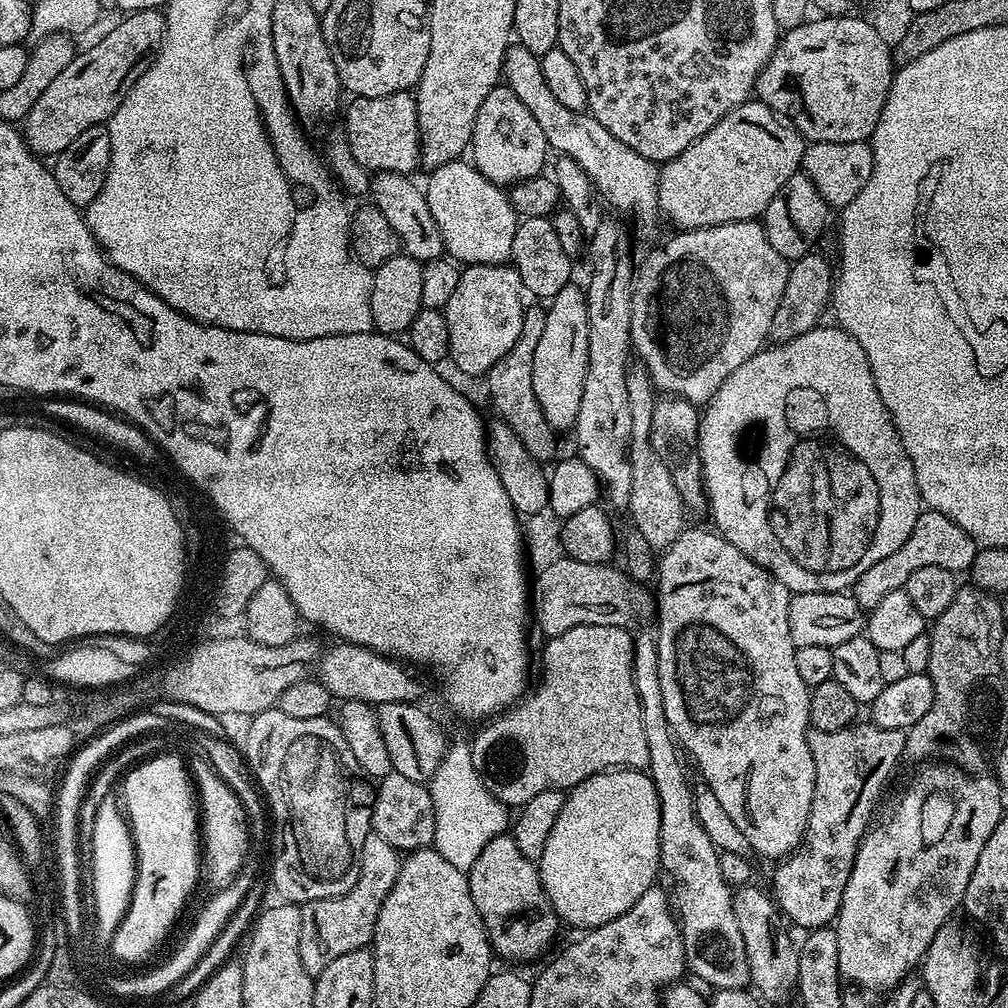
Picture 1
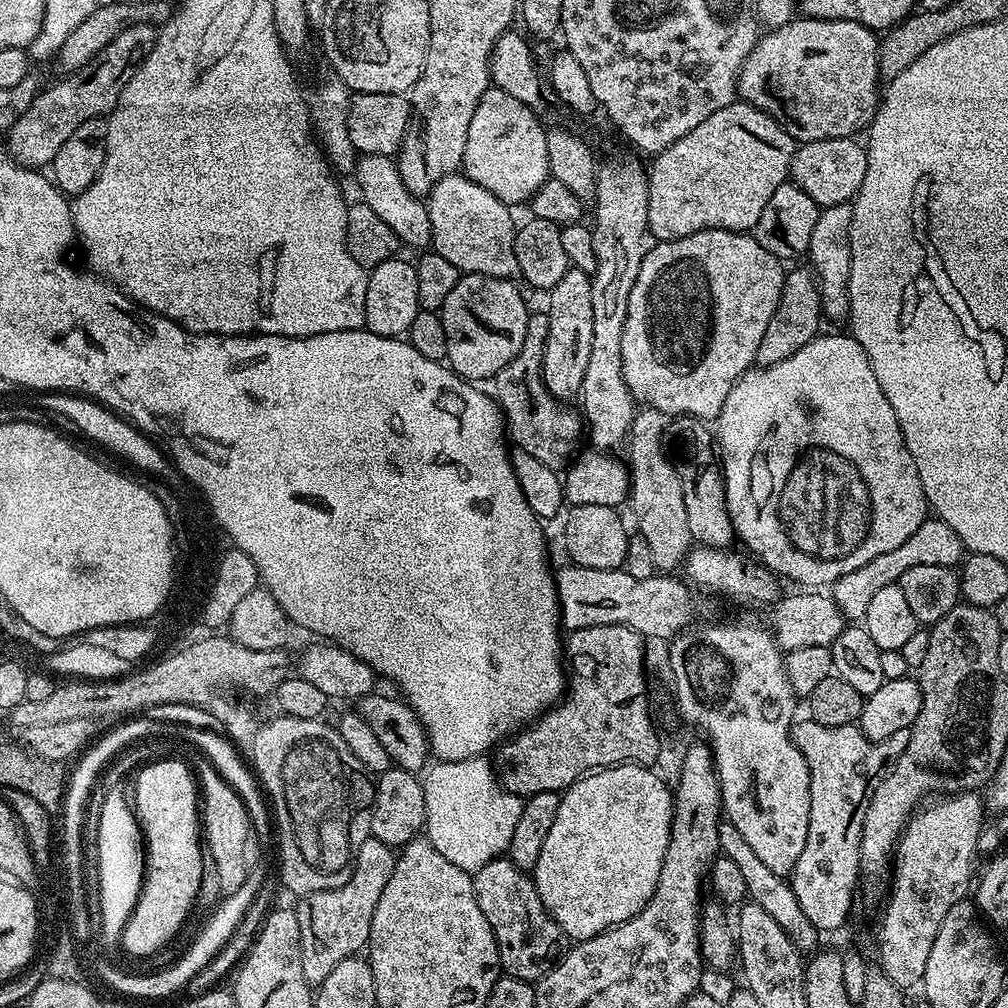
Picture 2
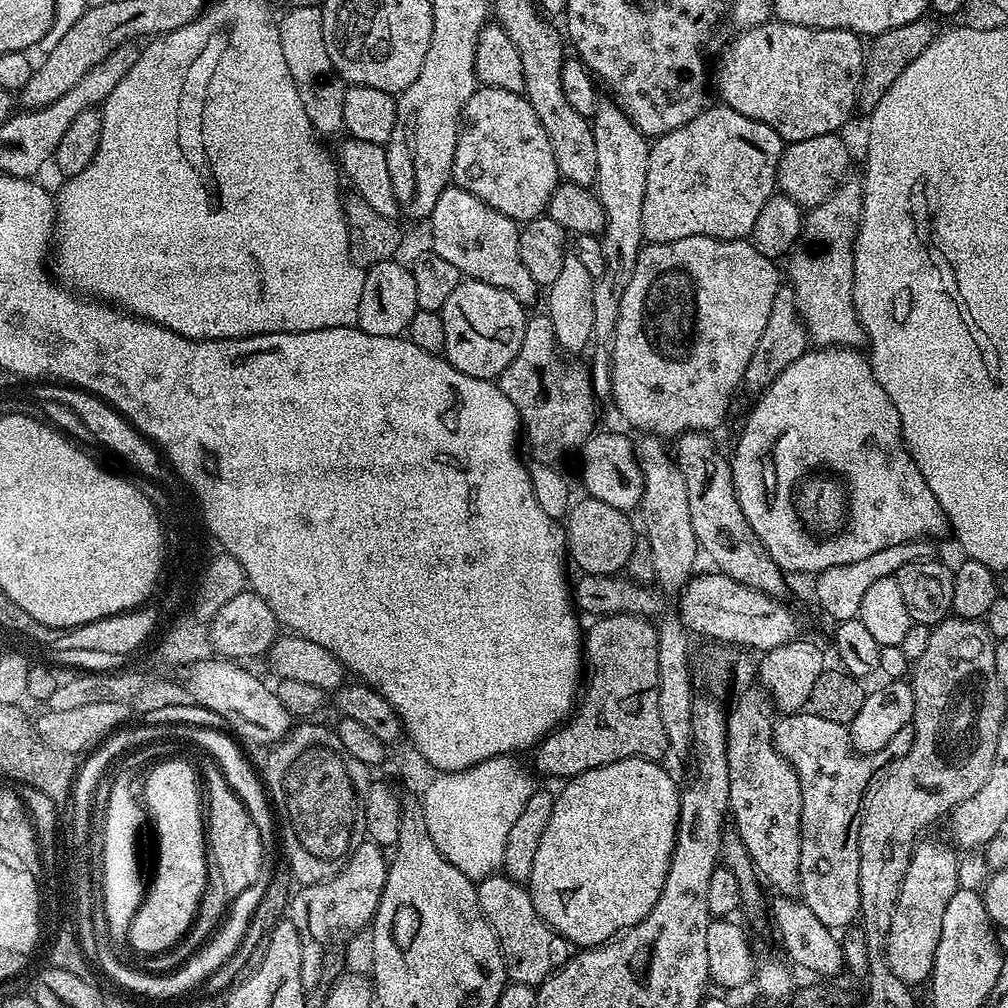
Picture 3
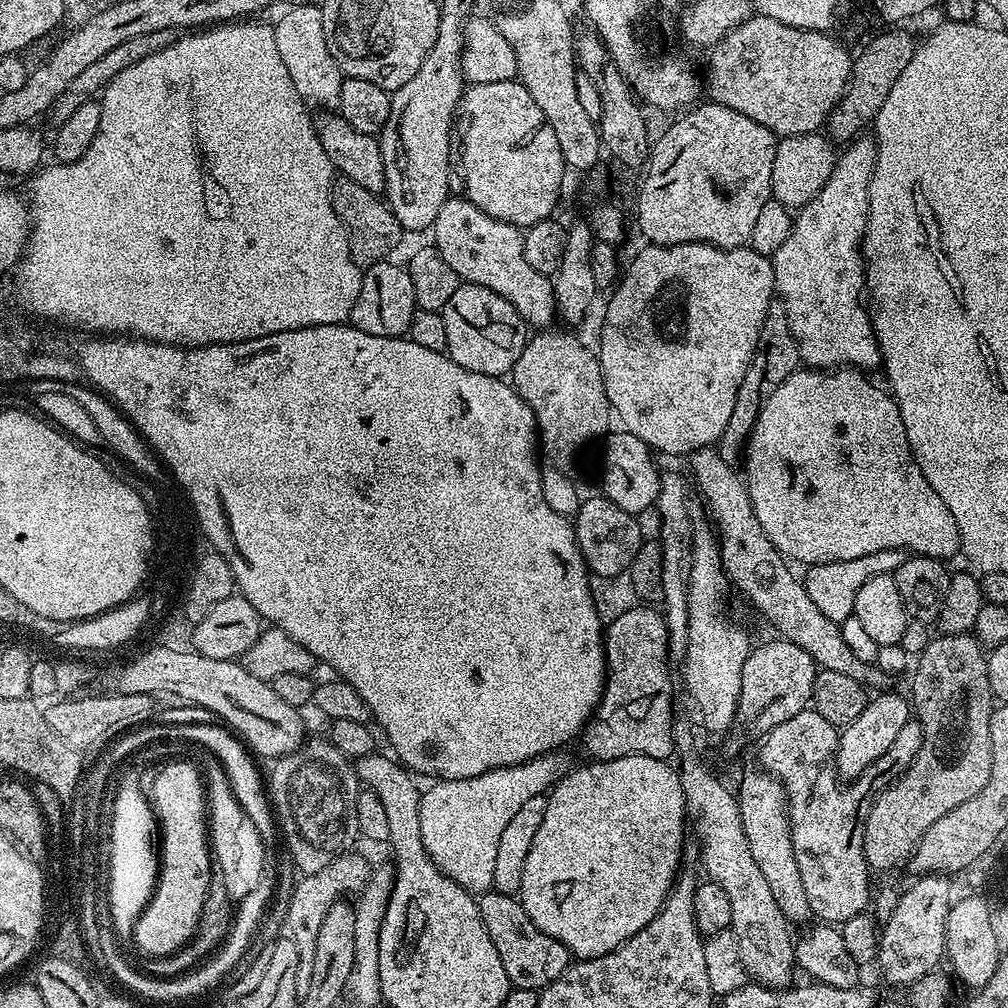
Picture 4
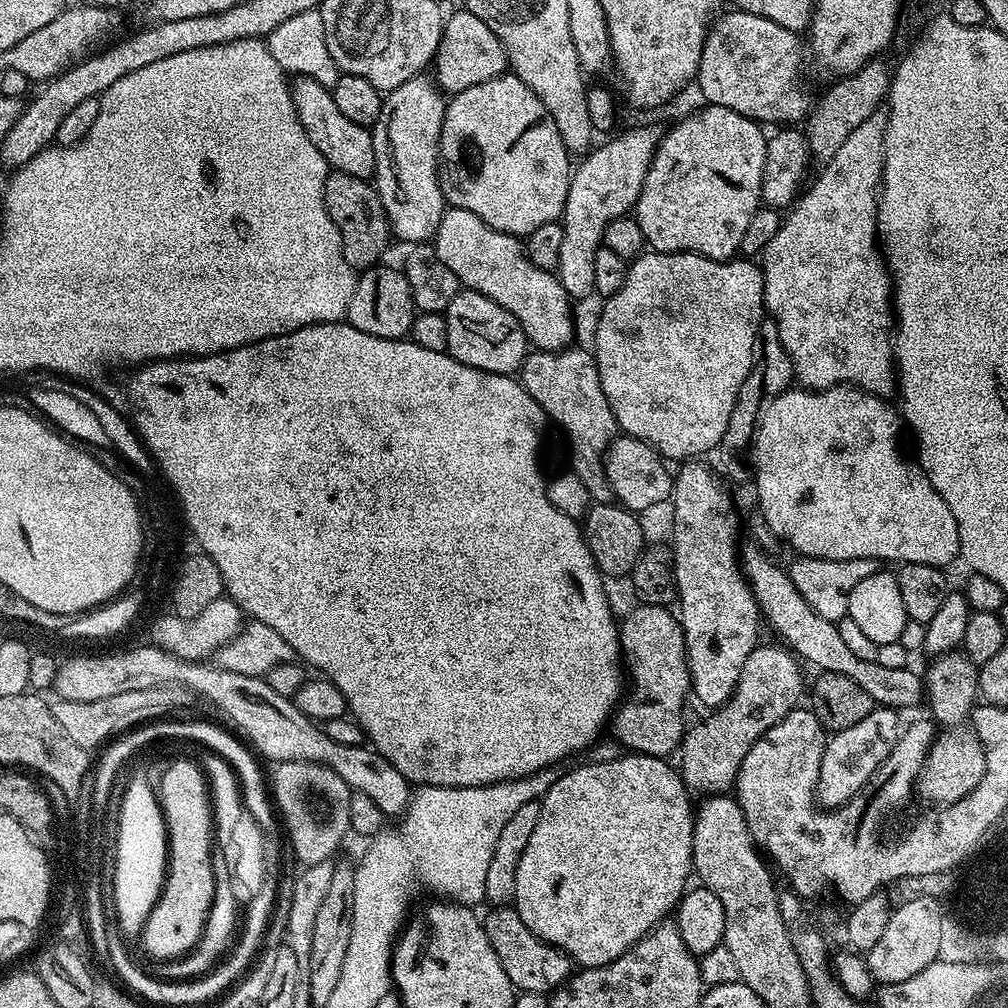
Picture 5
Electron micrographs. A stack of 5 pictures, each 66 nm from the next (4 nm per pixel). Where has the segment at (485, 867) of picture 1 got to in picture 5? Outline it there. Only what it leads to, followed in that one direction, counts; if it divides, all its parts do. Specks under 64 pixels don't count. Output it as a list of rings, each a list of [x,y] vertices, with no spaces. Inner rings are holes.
[[[496,906],[488,911],[492,912],[483,913],[482,916],[486,938],[490,938],[490,946],[494,946],[494,954],[498,954],[498,962],[502,962],[502,970],[506,970],[506,978],[510,978],[513,988],[520,992],[551,994],[573,975],[572,957],[538,938],[538,934],[534,934],[534,930],[522,922],[515,907]]]

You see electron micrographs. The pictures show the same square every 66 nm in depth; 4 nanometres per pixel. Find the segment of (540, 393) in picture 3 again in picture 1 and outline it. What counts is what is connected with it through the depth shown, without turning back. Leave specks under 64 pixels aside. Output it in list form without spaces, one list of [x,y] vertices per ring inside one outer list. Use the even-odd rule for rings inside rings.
[[[525,307],[522,334],[518,334],[518,342],[496,363],[486,374],[488,380],[488,396],[496,407],[495,415],[507,423],[514,434],[521,439],[522,445],[539,462],[547,462],[557,455],[557,433],[546,422],[542,414],[542,406],[538,406],[538,398],[534,398],[532,385],[532,363],[534,362],[534,349],[538,346],[538,338],[542,338],[542,329],[546,327],[546,311],[543,307]]]

